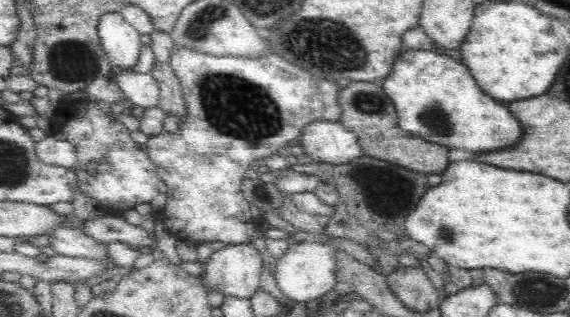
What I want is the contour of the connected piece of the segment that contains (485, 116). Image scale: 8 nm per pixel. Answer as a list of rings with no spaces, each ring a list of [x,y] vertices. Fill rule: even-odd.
[[[402,49],[391,65],[391,73],[381,82],[385,94],[396,108],[398,124],[401,129],[412,133],[431,143],[438,143],[448,149],[465,149],[469,153],[489,153],[497,149],[505,149],[521,139],[521,125],[509,113],[509,109],[493,97],[487,97],[475,83],[465,64],[447,55],[440,54],[437,50],[425,51],[424,49]]]

